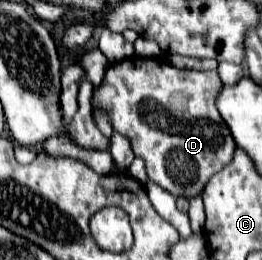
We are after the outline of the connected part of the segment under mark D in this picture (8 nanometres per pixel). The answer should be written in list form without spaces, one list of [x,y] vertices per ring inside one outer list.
[[[132,56],[118,64],[112,64],[106,70],[102,84],[94,90],[94,104],[106,108],[110,114],[112,128],[124,132],[124,136],[132,142],[134,154],[146,162],[146,172],[152,182],[166,188],[174,196],[192,198],[202,192],[214,172],[220,172],[226,164],[230,164],[236,148],[234,138],[216,108],[216,96],[220,92],[220,86],[222,80],[216,70],[180,70],[160,58],[142,56],[138,68],[138,58]]]

